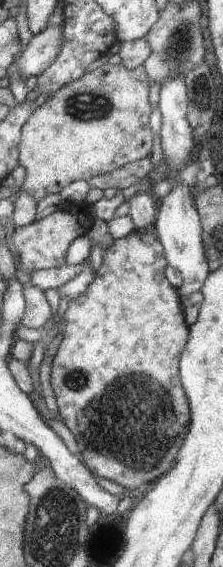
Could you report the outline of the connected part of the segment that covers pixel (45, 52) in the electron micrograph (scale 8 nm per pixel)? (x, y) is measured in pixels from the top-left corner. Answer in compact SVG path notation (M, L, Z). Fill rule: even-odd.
M47 27L42 33L32 35L25 51L17 57L17 69L27 81L32 76L39 77L55 63L63 45L60 27Z

